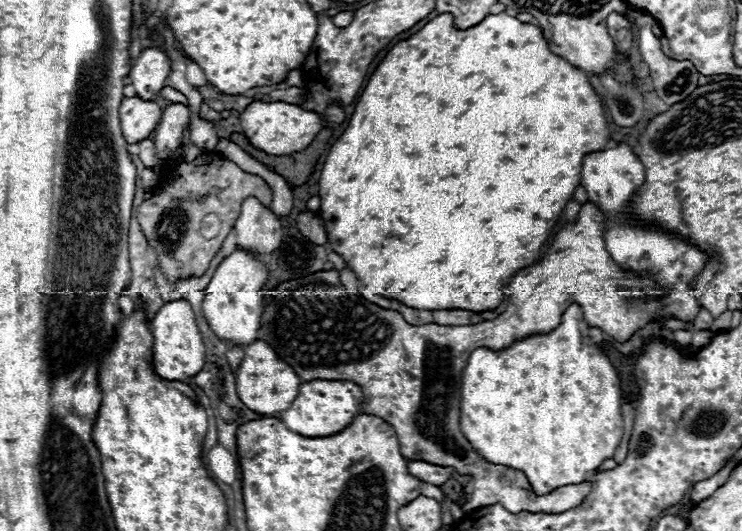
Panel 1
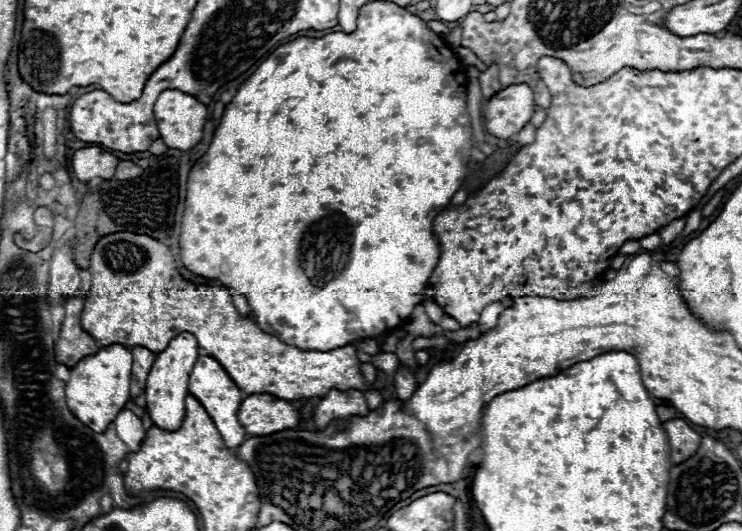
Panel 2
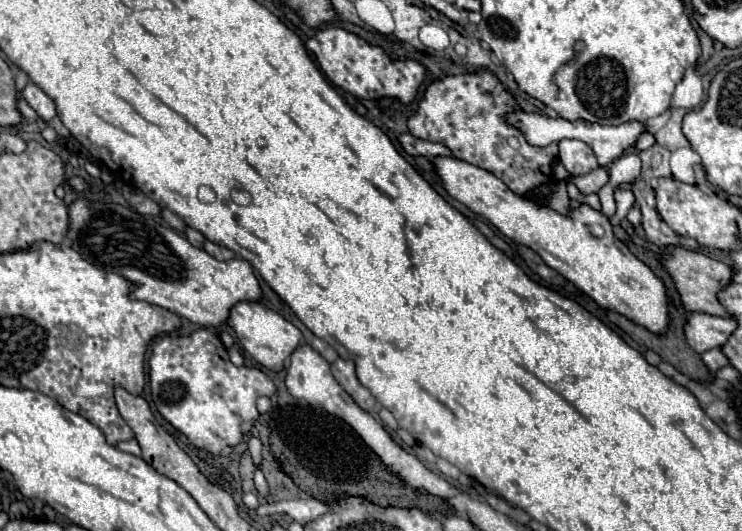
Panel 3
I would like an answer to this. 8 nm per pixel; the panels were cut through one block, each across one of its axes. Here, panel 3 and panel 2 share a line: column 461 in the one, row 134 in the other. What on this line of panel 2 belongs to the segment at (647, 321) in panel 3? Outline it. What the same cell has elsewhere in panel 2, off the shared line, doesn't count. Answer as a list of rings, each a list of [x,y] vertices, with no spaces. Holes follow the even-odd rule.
[[[180,90],[160,92],[154,104],[154,120],[162,142],[178,150],[190,150],[200,142],[206,114],[206,106],[200,100]]]

